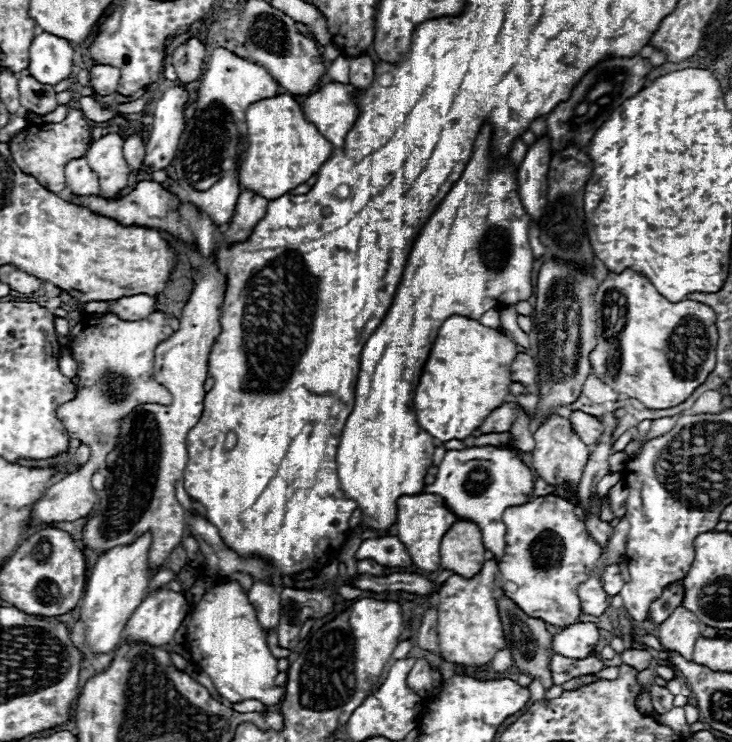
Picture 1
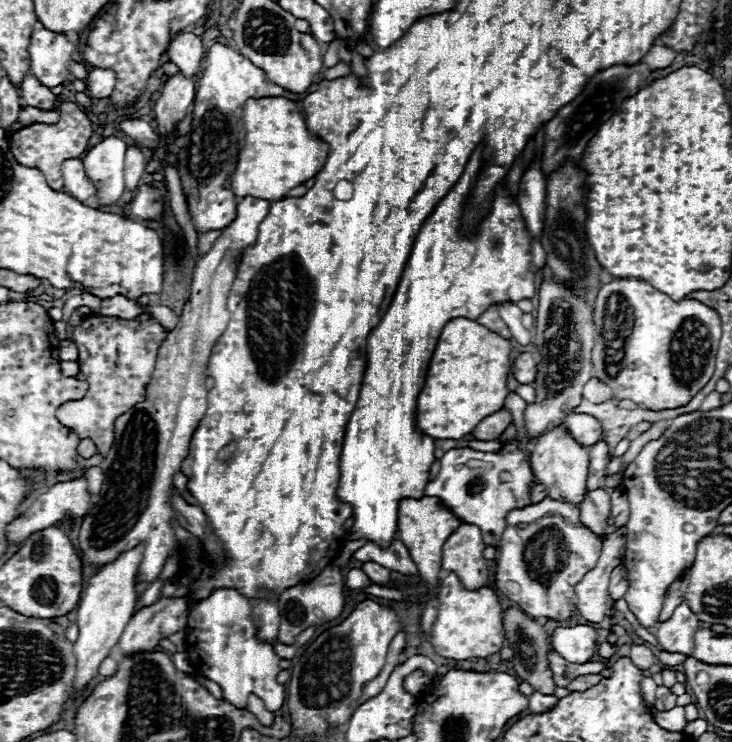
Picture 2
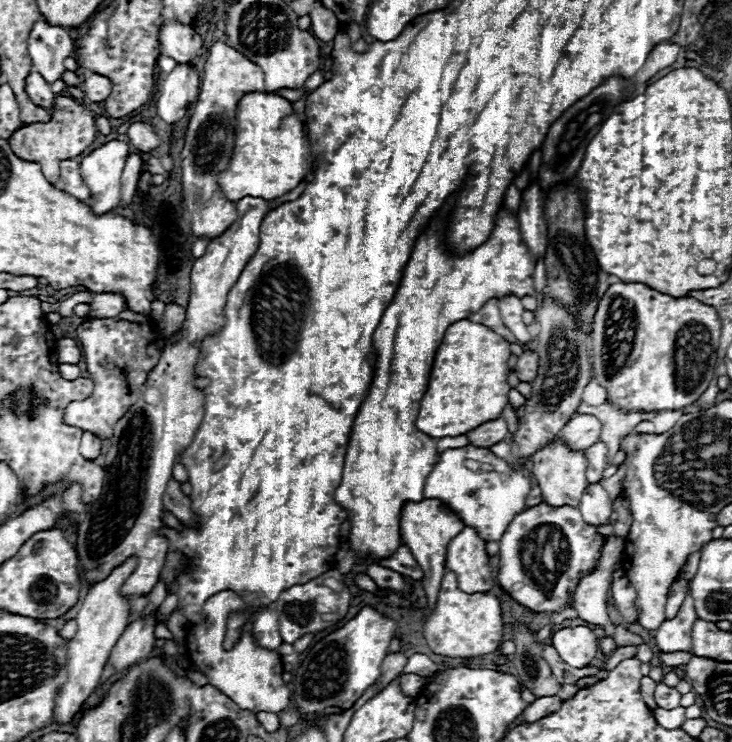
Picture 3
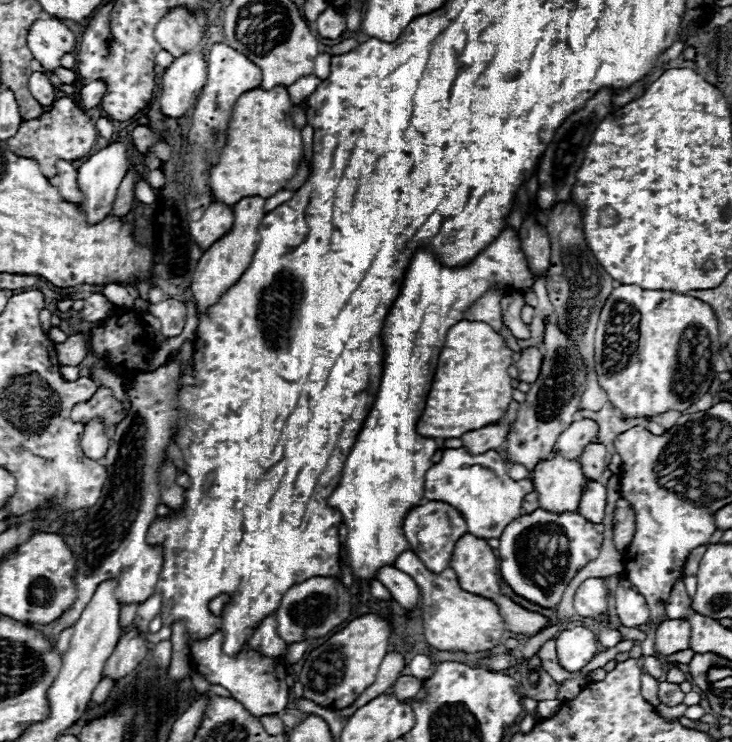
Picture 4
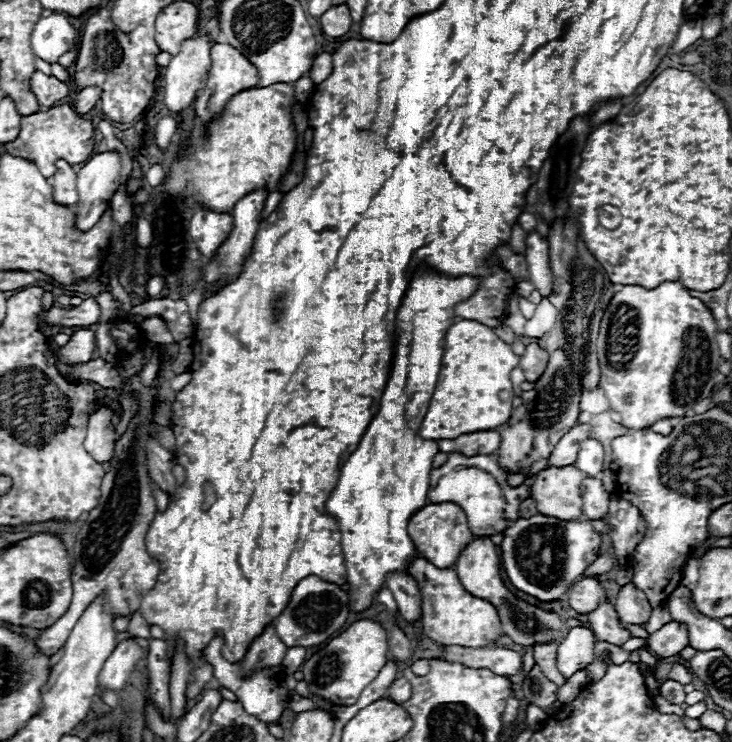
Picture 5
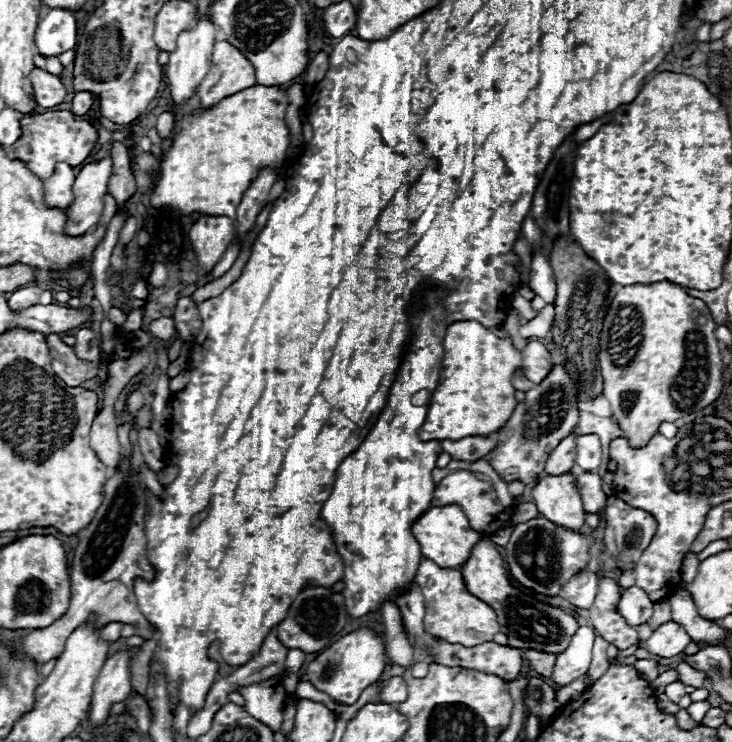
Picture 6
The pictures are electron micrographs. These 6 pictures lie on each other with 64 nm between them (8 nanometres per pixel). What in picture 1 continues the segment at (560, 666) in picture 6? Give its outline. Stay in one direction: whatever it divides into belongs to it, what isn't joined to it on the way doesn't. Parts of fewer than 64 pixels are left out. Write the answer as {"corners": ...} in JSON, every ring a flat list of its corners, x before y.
{"corners":[[576,622,552,636,552,650,566,658,582,660,594,652,598,638,598,628,592,622]]}

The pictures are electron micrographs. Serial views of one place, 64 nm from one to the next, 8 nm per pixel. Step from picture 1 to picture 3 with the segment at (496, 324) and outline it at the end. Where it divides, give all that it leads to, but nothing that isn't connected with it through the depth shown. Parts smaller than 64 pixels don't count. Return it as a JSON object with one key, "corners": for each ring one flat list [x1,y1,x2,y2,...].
{"corners":[[490,298,478,312,474,312,474,314,470,314,468,316,472,322,478,322,478,324,484,324,484,326,488,326,488,328,492,328,494,332,498,332,498,334,502,334,508,342,516,342,516,338,514,338,514,334,502,324,502,320,500,320,500,310,498,310,498,298]]}

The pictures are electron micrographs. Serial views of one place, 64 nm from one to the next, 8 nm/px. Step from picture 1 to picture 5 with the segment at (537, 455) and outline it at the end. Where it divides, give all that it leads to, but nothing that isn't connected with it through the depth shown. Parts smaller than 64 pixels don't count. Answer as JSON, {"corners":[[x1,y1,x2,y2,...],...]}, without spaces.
{"corners":[[576,466,564,468,546,468,532,478,532,498,536,500,536,508,544,516,552,516,558,520,580,520,582,518,582,496,580,482,584,480,584,472]]}

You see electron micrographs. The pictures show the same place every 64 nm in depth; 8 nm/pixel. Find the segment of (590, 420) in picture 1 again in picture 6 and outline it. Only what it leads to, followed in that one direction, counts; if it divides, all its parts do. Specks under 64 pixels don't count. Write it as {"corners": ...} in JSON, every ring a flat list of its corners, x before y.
{"corners":[[570,434,554,448,554,452,550,454,550,458,546,462,544,476,546,474,558,476,558,474,566,474,572,470,572,466,576,464,576,438,578,438,578,434]]}

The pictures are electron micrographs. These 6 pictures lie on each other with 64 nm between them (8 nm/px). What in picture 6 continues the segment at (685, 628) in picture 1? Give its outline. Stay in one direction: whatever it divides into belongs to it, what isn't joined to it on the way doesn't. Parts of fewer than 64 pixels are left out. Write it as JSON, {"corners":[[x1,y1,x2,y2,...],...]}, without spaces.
{"corners":[[664,622,660,628,652,632,652,636,646,640,646,650,650,654,658,654,662,658,672,658,684,652,684,648,690,644,690,636,678,622]]}

